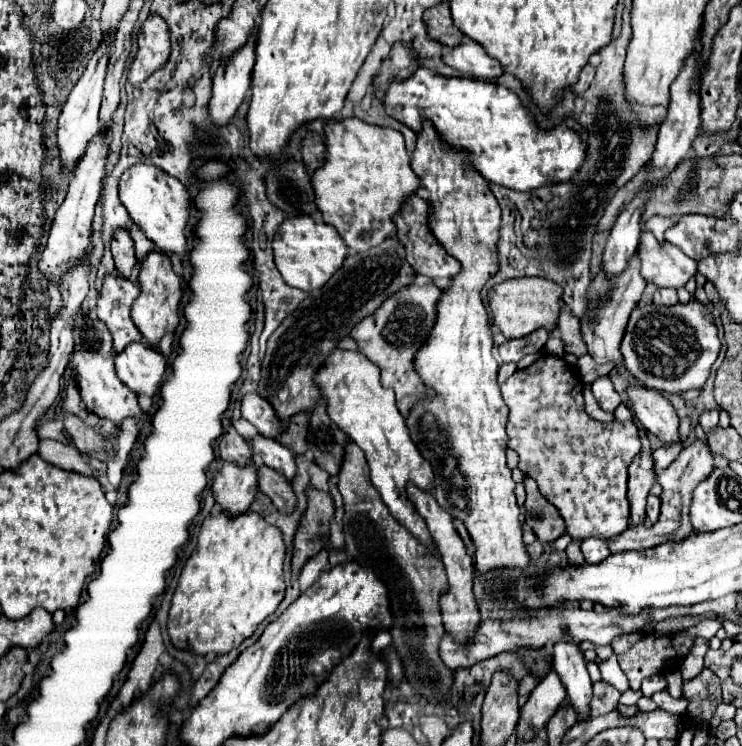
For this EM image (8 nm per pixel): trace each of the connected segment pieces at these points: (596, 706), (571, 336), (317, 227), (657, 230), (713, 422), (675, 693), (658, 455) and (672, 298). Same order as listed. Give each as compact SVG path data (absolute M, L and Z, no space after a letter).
M595 682L593 684L593 700L591 700L591 716L601 716L617 708L621 692L607 684L607 682Z
M567 306L561 308L557 326L559 326L559 332L561 332L561 340L565 344L565 350L575 354L575 356L583 356L587 352L587 346L583 344L583 338L581 338L579 318Z
M297 216L287 218L279 226L273 238L273 252L275 252L275 266L281 272L283 280L293 288L309 292L321 288L343 266L347 246L343 244L335 228L323 222L315 222L311 216Z
M653 216L653 218L649 218L649 220L645 222L645 228L647 228L647 230L651 230L659 242L663 242L663 232L665 232L671 224L673 224L673 220L669 220L669 218Z
M705 410L705 412L699 416L699 424L703 426L705 434L709 434L709 430L719 424L719 410Z
M677 668L673 672L667 672L667 690L673 698L679 698L679 694L681 694L681 672Z
M673 444L671 448L657 448L655 452L653 452L653 460L655 460L655 470L659 472L659 470L663 470L663 468L667 468L673 460L675 460L675 456L681 452L681 444Z
M659 288L659 290L655 292L655 296L653 296L653 302L655 302L657 306L673 306L673 304L679 302L677 290L675 290L675 288Z

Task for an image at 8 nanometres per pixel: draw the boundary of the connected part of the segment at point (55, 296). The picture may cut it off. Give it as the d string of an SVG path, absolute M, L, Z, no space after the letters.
M52 282L48 284L48 292L50 296L50 303L48 307L48 318L49 321L53 320L61 308L61 294L58 290L58 287L55 286Z

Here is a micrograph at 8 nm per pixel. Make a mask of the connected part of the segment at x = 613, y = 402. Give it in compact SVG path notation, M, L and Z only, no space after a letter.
M599 376L599 378L591 384L591 388L593 388L595 400L599 402L599 406L601 406L605 412L613 412L613 410L623 402L621 396L615 392L609 376Z

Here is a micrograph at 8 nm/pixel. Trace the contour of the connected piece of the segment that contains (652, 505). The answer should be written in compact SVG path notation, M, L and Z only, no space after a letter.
M649 496L647 498L647 522L655 524L659 520L659 508L661 508L661 498Z

